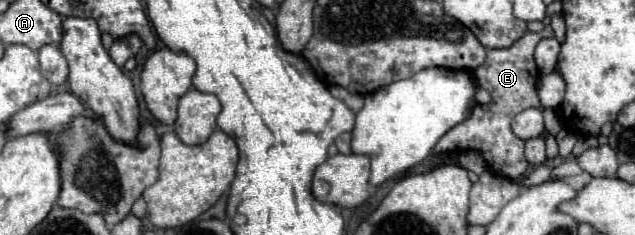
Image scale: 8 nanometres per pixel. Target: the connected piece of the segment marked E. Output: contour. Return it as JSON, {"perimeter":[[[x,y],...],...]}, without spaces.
{"perimeter":[[[546,26],[542,32],[526,32],[526,36],[522,36],[522,40],[518,40],[510,48],[488,50],[486,62],[474,70],[474,76],[478,86],[490,92],[492,102],[476,104],[472,108],[472,114],[464,122],[456,124],[450,132],[446,132],[446,136],[442,136],[442,140],[438,140],[434,152],[476,150],[486,160],[490,172],[510,180],[522,178],[528,170],[528,160],[524,156],[524,142],[518,140],[518,136],[514,136],[510,122],[518,112],[526,110],[528,106],[536,106],[536,108],[540,106],[540,100],[536,94],[536,82],[540,72],[534,62],[534,48],[540,40],[552,38],[552,36],[554,36],[552,26]]]}

